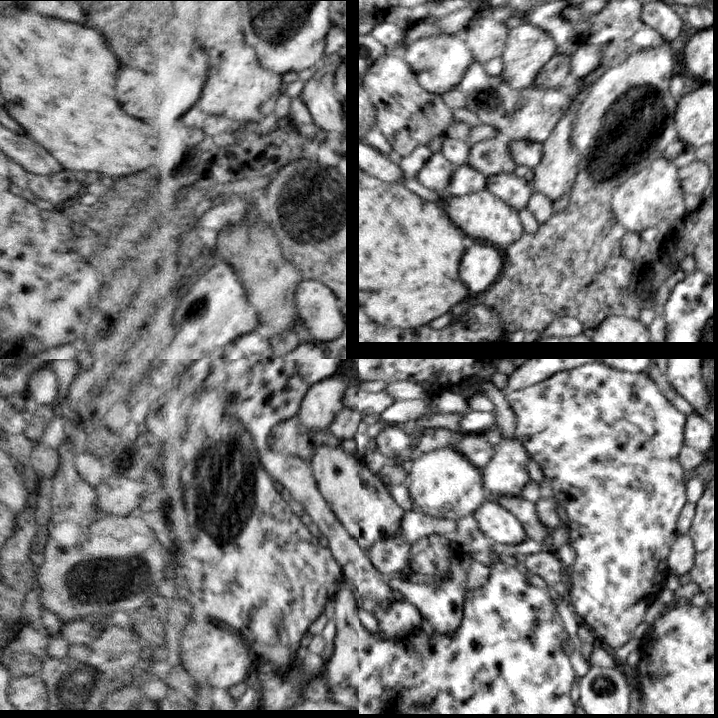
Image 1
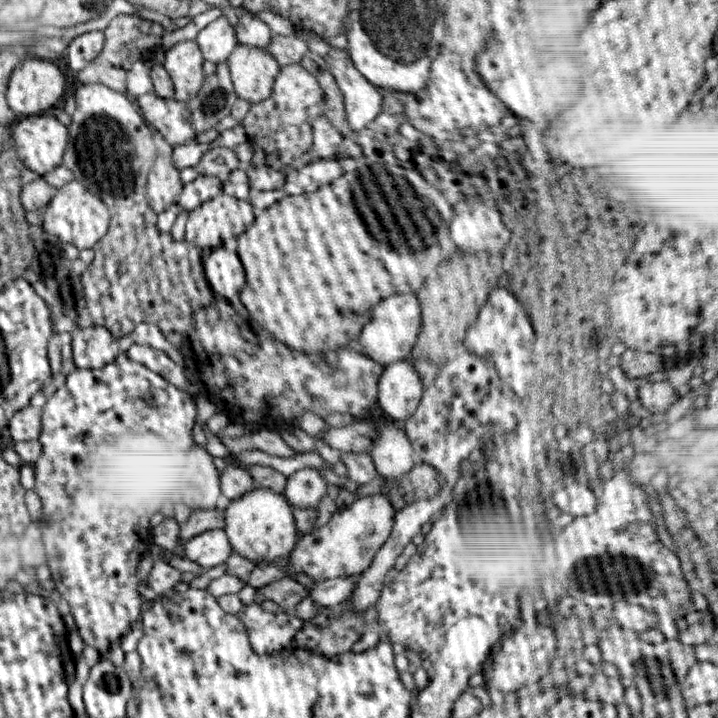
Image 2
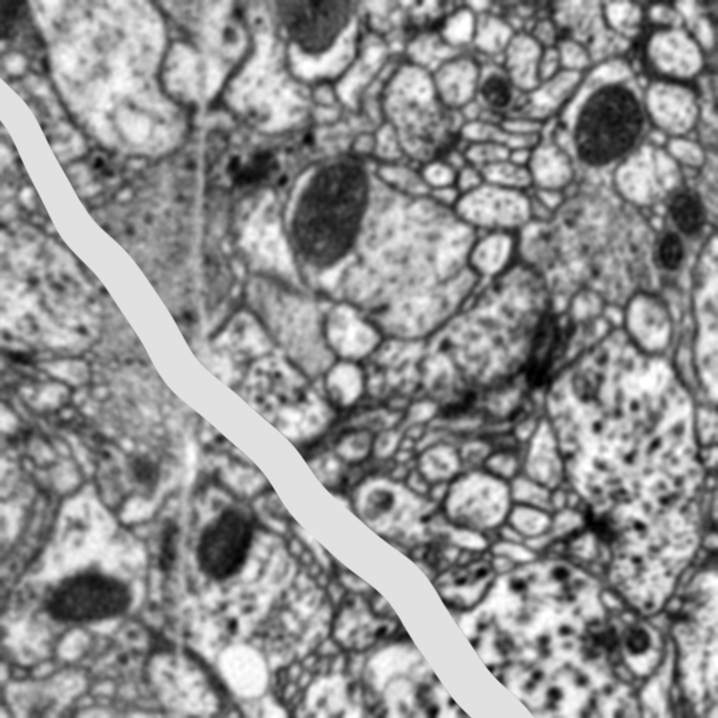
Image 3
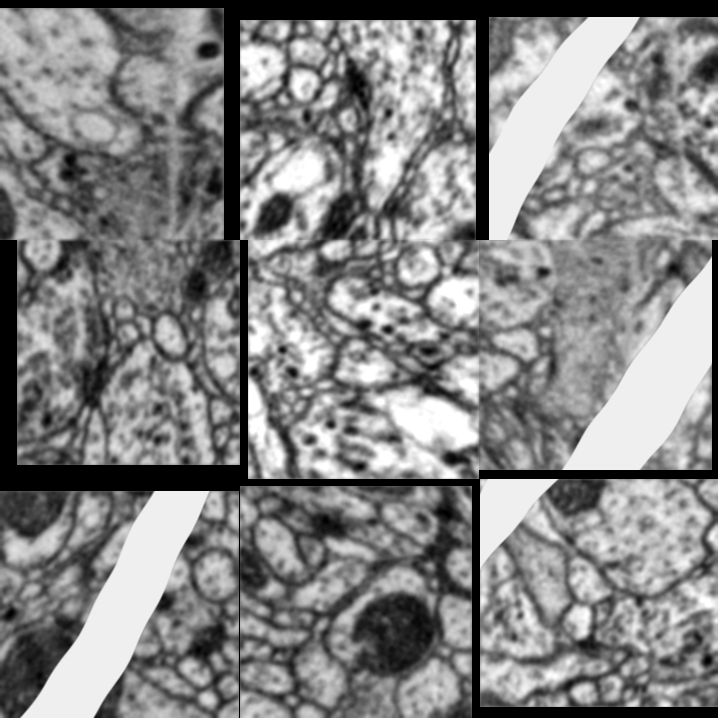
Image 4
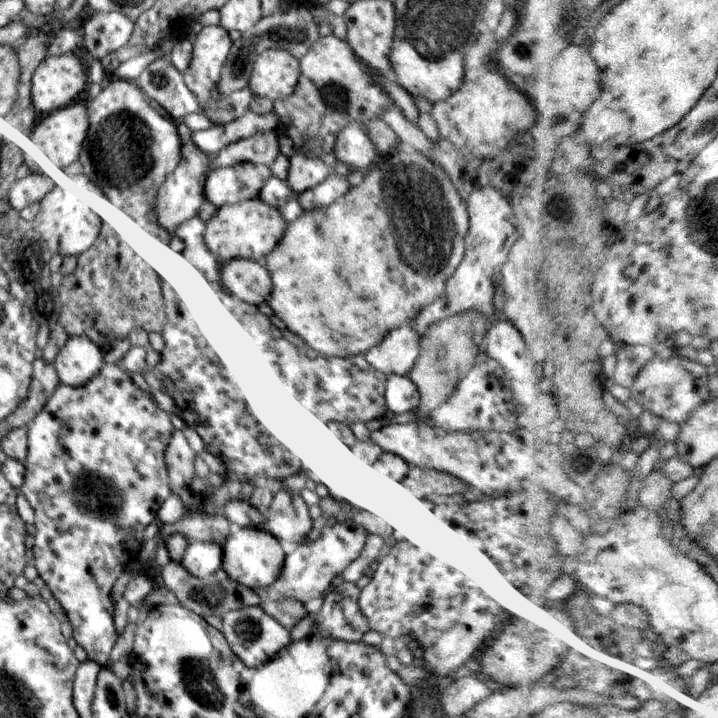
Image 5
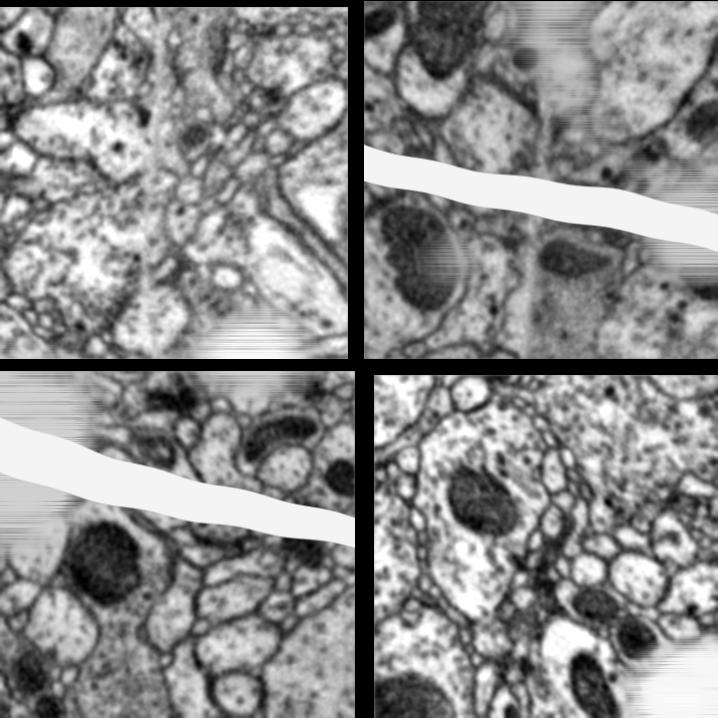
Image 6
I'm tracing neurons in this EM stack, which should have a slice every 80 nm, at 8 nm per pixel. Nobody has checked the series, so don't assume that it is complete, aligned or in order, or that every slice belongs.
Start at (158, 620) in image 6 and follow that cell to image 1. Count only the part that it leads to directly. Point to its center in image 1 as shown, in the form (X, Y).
(555, 174)

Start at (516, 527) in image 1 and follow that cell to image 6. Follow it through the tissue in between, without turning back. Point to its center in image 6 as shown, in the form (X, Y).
(588, 570)

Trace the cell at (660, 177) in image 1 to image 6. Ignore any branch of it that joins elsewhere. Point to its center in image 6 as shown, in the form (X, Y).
(57, 625)

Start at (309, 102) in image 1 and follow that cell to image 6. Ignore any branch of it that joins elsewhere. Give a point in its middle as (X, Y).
(379, 30)

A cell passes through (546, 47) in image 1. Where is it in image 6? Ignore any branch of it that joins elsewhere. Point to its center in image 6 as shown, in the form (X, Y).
(214, 461)

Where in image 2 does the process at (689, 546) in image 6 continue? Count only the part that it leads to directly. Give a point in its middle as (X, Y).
(304, 490)

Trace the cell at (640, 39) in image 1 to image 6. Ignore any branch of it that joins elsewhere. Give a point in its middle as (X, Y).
(174, 382)

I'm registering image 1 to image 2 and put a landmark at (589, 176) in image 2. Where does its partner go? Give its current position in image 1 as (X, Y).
(118, 180)

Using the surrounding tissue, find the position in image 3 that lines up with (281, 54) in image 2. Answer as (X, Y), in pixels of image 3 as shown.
(430, 55)

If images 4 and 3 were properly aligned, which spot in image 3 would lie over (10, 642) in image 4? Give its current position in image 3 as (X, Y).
(303, 176)

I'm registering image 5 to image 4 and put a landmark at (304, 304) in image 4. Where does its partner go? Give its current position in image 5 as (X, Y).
(387, 545)

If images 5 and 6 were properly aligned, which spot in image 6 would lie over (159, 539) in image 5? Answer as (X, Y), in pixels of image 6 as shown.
(543, 548)

